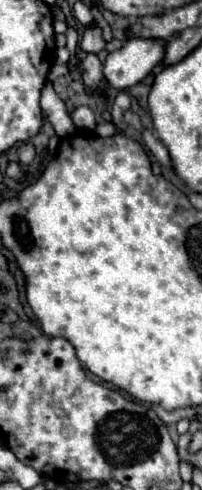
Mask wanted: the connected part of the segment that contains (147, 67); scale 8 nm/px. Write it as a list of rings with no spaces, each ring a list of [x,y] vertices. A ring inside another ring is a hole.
[[[134,36],[118,52],[108,54],[104,64],[104,78],[116,90],[126,90],[142,82],[152,68],[164,58],[166,42],[160,38]]]

